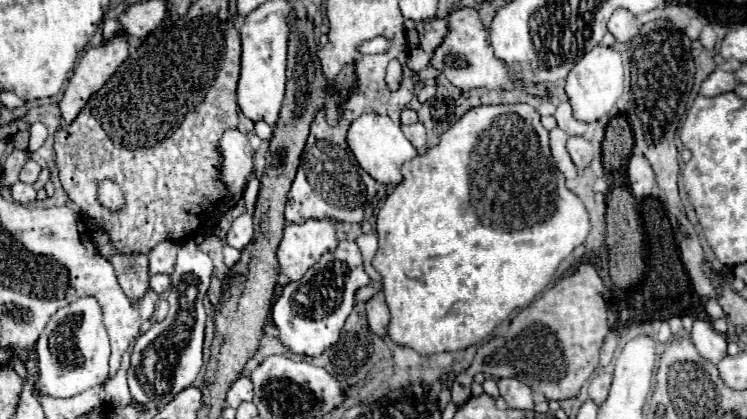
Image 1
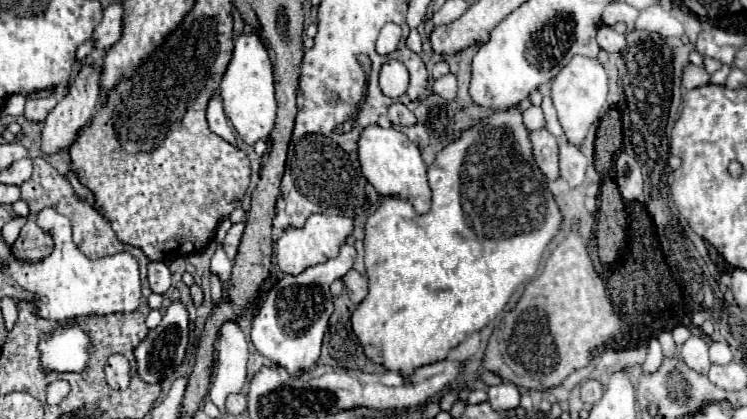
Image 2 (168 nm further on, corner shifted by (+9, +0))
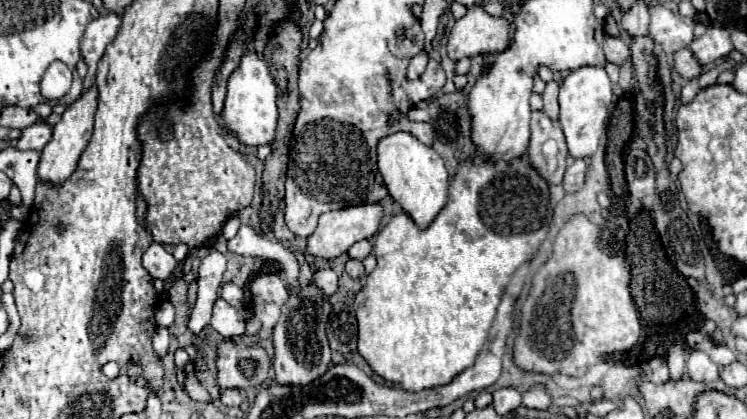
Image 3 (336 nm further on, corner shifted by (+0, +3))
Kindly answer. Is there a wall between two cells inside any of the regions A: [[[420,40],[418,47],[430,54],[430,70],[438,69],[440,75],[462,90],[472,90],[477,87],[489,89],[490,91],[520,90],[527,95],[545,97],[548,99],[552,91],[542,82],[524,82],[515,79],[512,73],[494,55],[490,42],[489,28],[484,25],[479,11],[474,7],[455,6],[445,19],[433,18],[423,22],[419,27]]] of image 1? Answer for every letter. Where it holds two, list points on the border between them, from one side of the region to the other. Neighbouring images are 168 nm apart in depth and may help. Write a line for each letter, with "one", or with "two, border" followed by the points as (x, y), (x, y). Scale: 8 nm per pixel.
A: two, border (446, 20), (447, 28), (443, 39), (431, 54)

